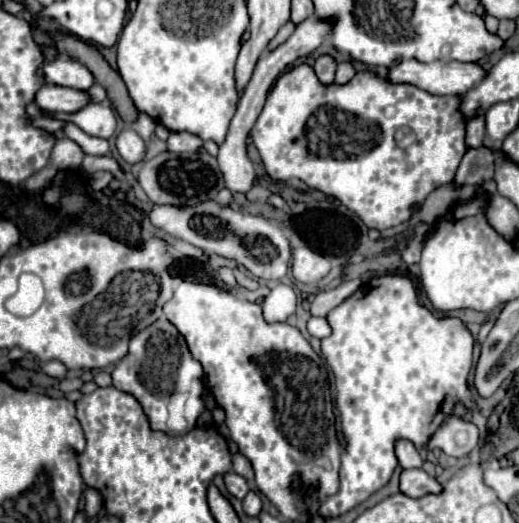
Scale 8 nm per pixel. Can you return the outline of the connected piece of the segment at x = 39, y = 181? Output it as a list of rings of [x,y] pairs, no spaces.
[[[67,137],[57,139],[55,145],[53,145],[53,151],[51,151],[49,165],[43,167],[39,173],[31,175],[31,177],[23,183],[23,187],[29,189],[31,193],[37,193],[37,191],[39,191],[51,177],[55,177],[57,173],[81,167],[81,159],[83,159],[83,149],[81,149],[75,141],[71,141],[71,139],[67,139]]]

